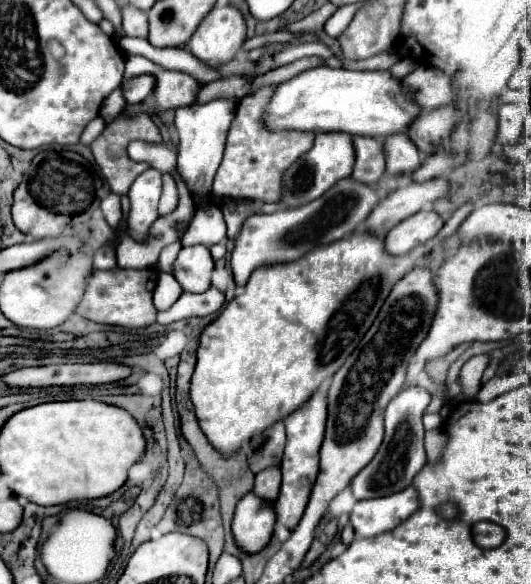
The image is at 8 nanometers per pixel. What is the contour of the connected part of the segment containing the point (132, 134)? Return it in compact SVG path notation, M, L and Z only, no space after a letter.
M136 114L134 118L126 118L126 116L118 116L116 120L112 120L110 124L106 124L106 128L102 130L102 134L90 144L92 154L96 158L96 164L100 166L104 178L108 180L110 188L114 194L128 194L128 188L132 186L132 182L136 180L138 174L142 174L146 168L150 168L148 164L140 164L128 158L126 154L126 146L132 140L146 140L146 142L160 142L162 136L158 132L158 126L152 122L152 118L148 114Z

